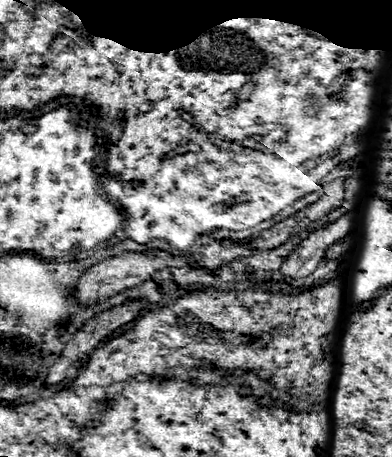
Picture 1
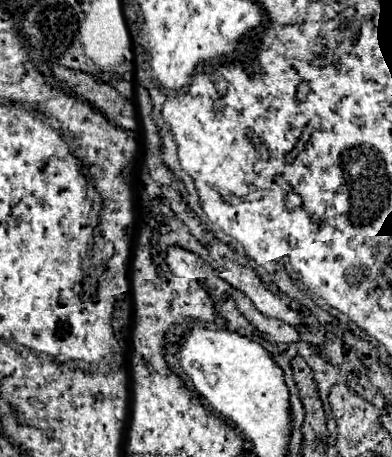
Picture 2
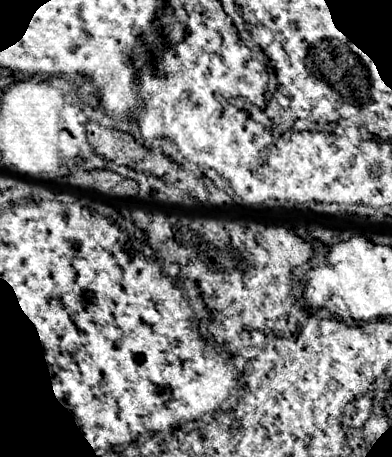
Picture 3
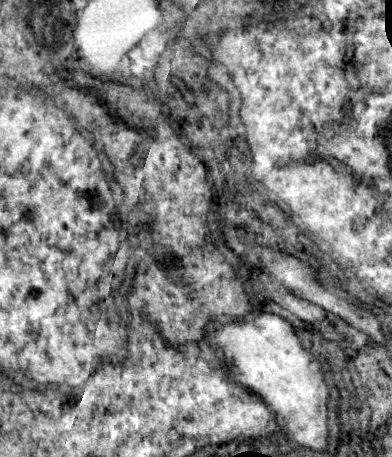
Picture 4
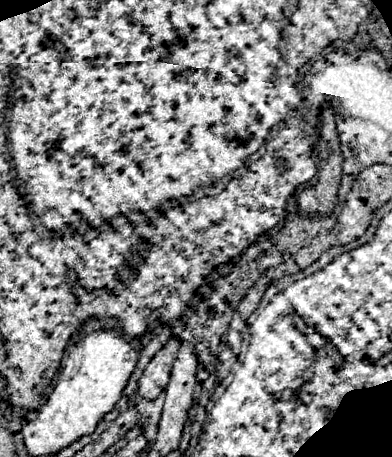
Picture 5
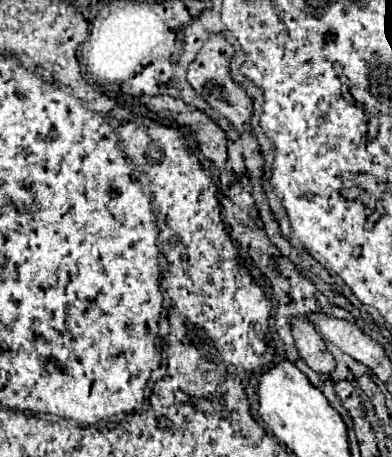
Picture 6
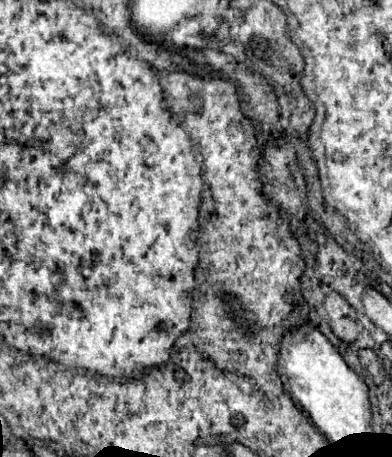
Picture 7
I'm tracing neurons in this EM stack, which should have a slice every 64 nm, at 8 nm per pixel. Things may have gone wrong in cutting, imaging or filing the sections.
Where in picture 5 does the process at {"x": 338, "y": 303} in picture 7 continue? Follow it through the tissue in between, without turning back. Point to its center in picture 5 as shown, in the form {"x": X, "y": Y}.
{"x": 150, "y": 384}

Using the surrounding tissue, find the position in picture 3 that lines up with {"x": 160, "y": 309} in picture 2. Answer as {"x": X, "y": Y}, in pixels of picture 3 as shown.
{"x": 253, "y": 279}

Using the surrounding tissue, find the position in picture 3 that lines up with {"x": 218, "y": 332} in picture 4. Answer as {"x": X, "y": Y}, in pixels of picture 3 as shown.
{"x": 317, "y": 288}

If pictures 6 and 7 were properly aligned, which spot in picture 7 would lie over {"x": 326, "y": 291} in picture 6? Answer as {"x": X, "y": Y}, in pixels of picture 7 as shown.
{"x": 353, "y": 257}

